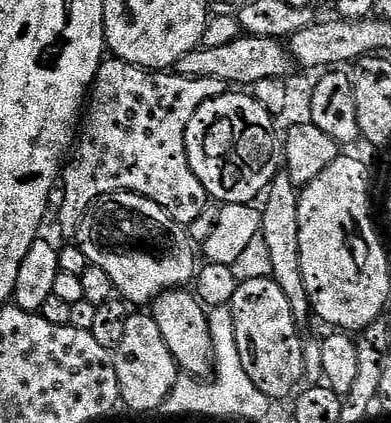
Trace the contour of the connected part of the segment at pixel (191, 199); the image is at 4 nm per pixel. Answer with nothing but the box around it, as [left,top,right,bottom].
[59,58,227,234]

